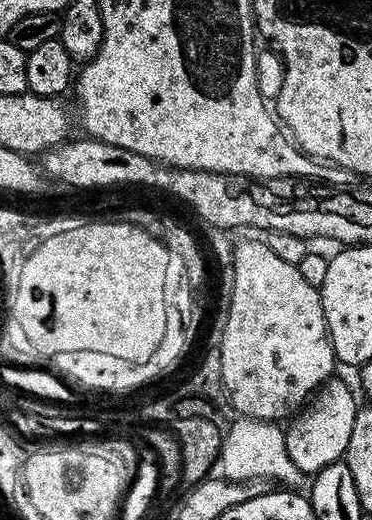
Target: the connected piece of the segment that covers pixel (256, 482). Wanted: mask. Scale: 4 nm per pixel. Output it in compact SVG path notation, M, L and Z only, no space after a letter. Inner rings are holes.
M246 417L236 420L231 427L231 437L229 433L223 444L222 454L213 471L214 478L236 485L239 497L246 496L253 487L259 487L263 493L282 489L302 496L310 494L312 480L293 465L284 428L271 421L252 421Z

